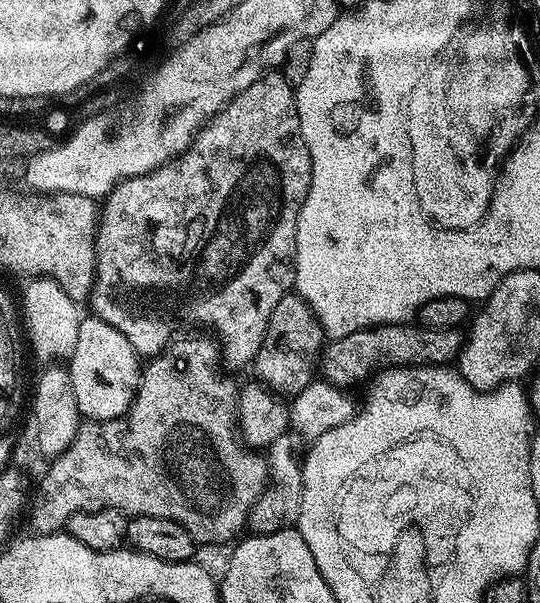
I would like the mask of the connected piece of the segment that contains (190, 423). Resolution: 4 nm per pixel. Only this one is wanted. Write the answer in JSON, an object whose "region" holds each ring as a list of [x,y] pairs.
{"region":[[[177,338],[175,342],[165,347],[159,355],[149,362],[152,363],[149,367],[147,364],[143,368],[140,387],[136,391],[136,400],[133,401],[132,408],[125,415],[121,415],[118,419],[81,422],[74,441],[70,441],[70,449],[66,449],[66,453],[59,455],[53,463],[47,464],[46,470],[48,472],[41,477],[40,484],[37,487],[35,484],[34,494],[30,499],[30,510],[27,512],[27,515],[29,514],[28,519],[32,522],[33,532],[36,535],[55,535],[61,529],[67,528],[68,519],[74,517],[74,513],[97,511],[107,507],[115,511],[121,511],[125,517],[133,515],[166,517],[170,521],[182,525],[186,529],[186,533],[190,533],[193,543],[197,545],[228,542],[228,544],[231,544],[241,534],[239,531],[243,532],[245,530],[252,507],[258,501],[258,497],[263,493],[264,488],[268,486],[268,465],[263,454],[245,448],[241,436],[238,434],[238,387],[235,387],[223,375],[225,372],[222,370],[222,356],[217,344],[211,338],[208,338],[209,340],[184,338]]]}

